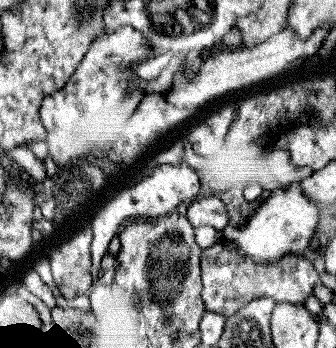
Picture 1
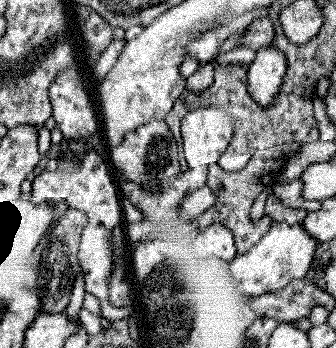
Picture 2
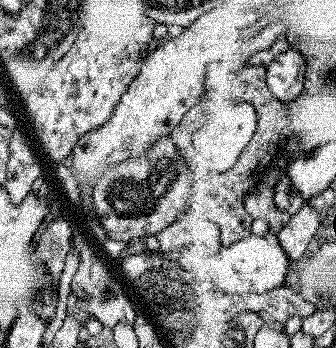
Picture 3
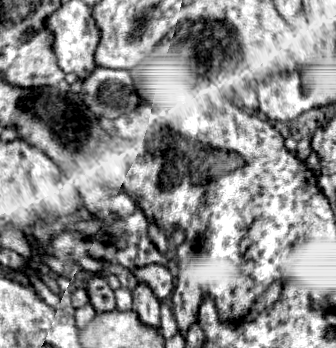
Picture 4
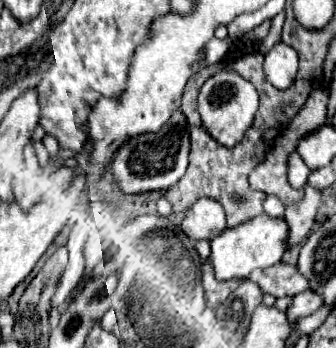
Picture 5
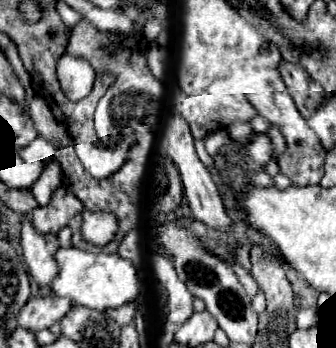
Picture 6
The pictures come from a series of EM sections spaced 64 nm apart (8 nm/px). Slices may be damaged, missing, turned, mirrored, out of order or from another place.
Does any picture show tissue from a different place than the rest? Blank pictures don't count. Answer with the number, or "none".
4

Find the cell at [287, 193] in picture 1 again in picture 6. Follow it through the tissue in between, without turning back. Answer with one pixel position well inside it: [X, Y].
[98, 280]

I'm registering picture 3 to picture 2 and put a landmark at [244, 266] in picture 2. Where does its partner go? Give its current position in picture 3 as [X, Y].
[229, 262]

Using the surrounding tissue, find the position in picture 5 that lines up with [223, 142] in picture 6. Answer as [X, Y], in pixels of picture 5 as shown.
[68, 153]

